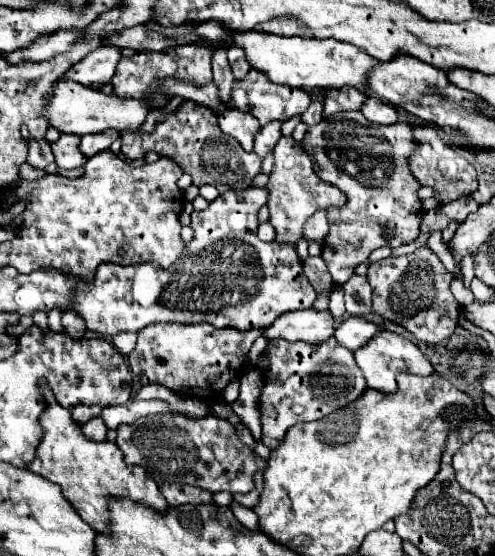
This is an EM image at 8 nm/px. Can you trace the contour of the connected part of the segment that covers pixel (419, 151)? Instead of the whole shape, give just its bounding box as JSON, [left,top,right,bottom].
[409,126,477,204]

